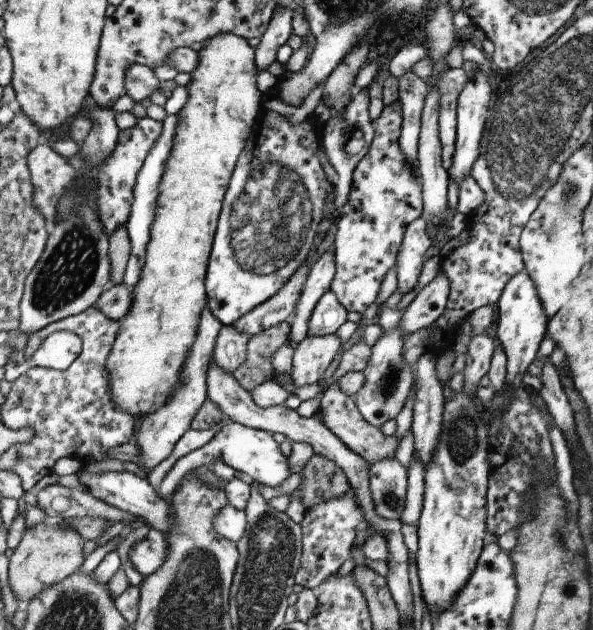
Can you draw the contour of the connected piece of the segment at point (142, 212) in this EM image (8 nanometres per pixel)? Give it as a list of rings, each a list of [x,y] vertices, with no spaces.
[[[177,113],[167,116],[167,119],[164,121],[164,132],[162,137],[150,153],[150,156],[147,157],[146,164],[143,165],[142,171],[139,172],[138,185],[135,188],[135,199],[134,205],[132,206],[131,217],[126,223],[126,228],[128,229],[132,243],[132,250],[130,260],[127,262],[126,272],[124,273],[124,283],[130,288],[137,285],[142,276],[142,271],[146,262],[148,245],[151,241],[151,226],[155,221],[156,209],[158,206],[160,183],[166,170],[167,160],[173,151],[172,145],[176,136],[178,123],[179,116]]]

